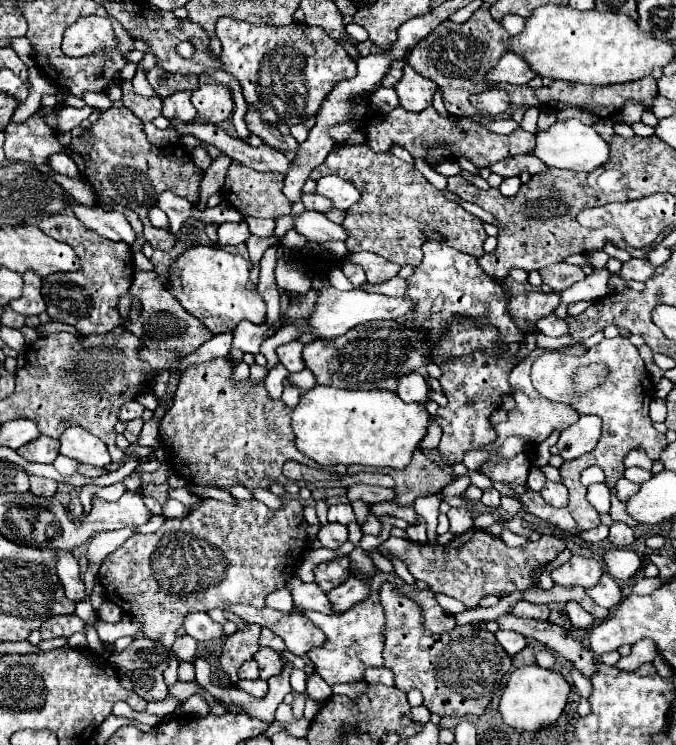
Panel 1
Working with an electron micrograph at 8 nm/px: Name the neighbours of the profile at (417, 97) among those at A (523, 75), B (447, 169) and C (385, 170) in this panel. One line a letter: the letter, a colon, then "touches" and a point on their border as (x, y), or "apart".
A: apart
B: apart
C: apart

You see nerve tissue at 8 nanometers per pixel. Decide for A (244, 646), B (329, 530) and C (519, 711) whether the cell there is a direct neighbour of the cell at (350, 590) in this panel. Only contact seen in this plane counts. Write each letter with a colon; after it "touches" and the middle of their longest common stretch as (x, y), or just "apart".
A: apart
B: apart
C: apart

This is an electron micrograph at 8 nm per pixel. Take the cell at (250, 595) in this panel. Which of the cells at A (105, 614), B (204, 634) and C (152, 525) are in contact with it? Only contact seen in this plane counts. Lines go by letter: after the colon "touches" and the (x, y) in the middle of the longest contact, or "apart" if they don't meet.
A: touches (115, 603)
B: touches (192, 612)
C: touches (154, 531)

